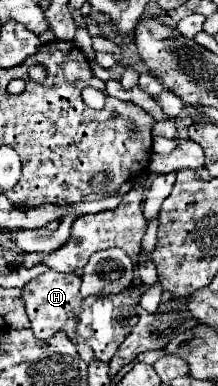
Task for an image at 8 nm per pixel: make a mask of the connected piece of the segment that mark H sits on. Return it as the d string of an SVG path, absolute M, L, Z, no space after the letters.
M48 271L38 275L24 285L24 305L32 331L36 337L52 337L52 333L64 331L74 345L88 345L94 349L96 359L110 361L116 349L122 345L124 337L132 331L132 325L138 321L136 305L138 297L130 291L112 295L112 297L80 297L78 275L76 273L56 273Z

